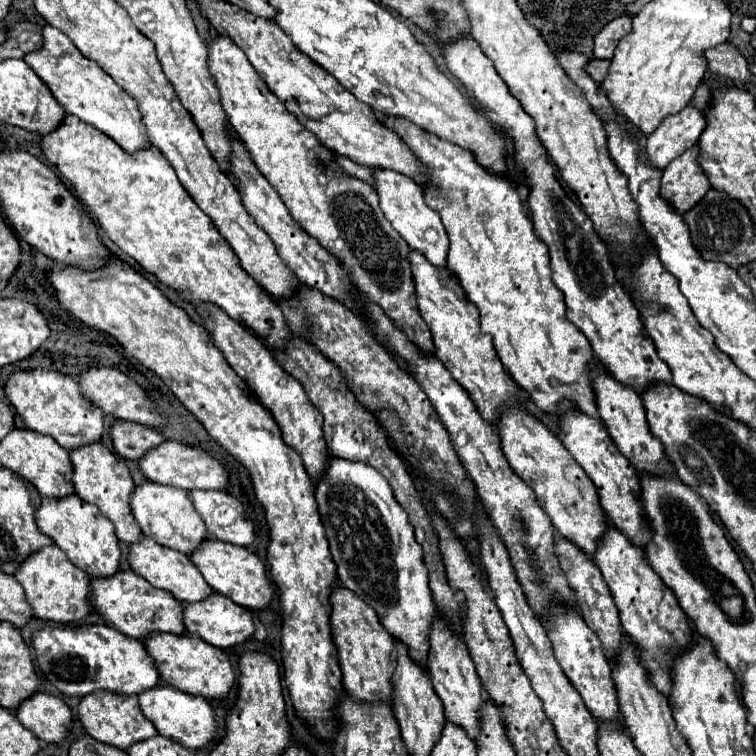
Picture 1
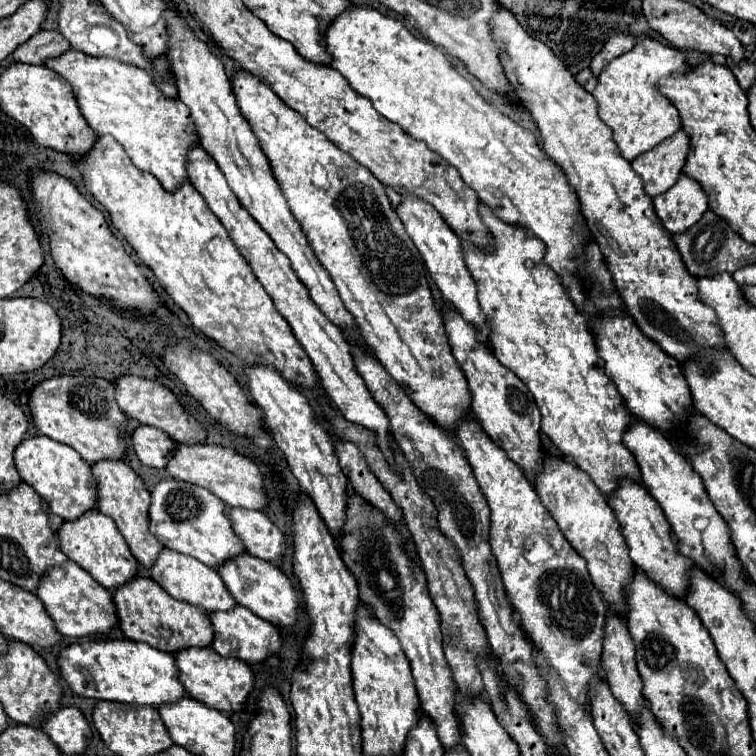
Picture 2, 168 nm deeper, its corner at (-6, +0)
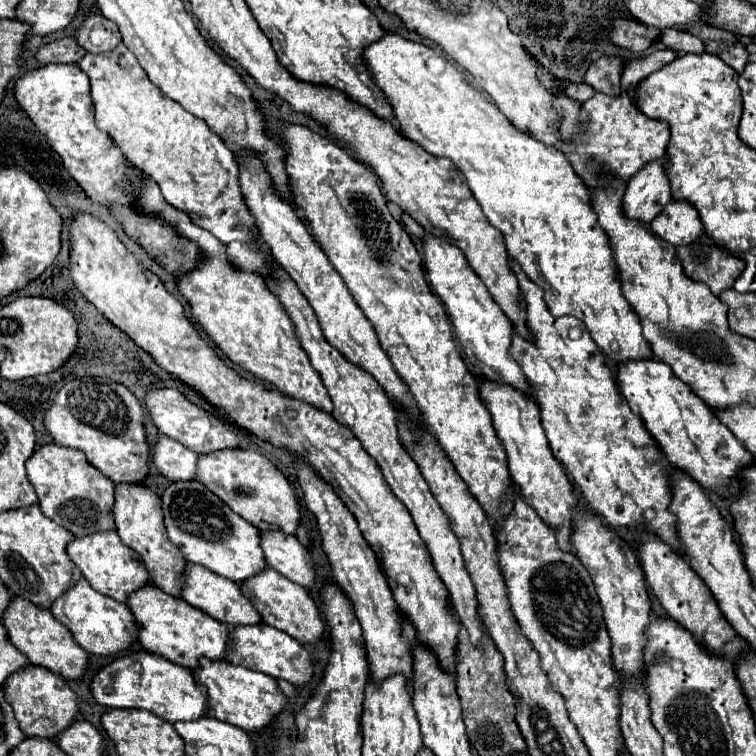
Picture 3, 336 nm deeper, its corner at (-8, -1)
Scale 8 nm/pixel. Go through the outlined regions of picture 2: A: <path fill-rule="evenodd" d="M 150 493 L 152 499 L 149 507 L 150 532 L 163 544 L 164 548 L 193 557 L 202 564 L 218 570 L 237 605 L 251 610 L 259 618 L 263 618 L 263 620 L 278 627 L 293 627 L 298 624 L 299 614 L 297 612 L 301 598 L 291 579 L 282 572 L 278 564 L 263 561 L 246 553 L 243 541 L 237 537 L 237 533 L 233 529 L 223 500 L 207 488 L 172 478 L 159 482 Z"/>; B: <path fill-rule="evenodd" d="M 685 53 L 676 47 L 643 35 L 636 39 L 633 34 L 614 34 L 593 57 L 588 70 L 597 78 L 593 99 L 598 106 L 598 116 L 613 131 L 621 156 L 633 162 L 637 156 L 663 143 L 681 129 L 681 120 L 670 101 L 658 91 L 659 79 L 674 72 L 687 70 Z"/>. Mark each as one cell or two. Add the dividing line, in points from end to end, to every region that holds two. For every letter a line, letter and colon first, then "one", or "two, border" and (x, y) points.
A: two, border (246, 553), (229, 560), (218, 570)
B: two, border (636, 39), (628, 51), (614, 58), (598, 76)

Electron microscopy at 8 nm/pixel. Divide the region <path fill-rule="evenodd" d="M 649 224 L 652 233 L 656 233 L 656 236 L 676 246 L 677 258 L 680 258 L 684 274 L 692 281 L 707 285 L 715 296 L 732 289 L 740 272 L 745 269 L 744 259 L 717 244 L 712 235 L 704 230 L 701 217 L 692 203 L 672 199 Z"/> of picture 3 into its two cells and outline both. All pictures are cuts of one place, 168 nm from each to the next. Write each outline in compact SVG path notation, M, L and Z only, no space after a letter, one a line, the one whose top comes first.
M672 199L649 224L652 233L674 246L691 244L704 231L697 209L685 200Z
M706 230L691 244L676 246L676 253L684 274L707 285L715 296L733 288L746 264L744 259L717 244Z

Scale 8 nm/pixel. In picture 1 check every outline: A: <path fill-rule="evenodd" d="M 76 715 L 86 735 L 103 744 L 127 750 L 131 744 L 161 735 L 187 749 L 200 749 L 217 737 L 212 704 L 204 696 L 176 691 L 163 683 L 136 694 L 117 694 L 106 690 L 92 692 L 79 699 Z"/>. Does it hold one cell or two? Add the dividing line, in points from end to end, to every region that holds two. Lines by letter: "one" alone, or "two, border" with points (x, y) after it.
A: two, border (138, 695), (137, 701), (142, 714), (158, 734)

